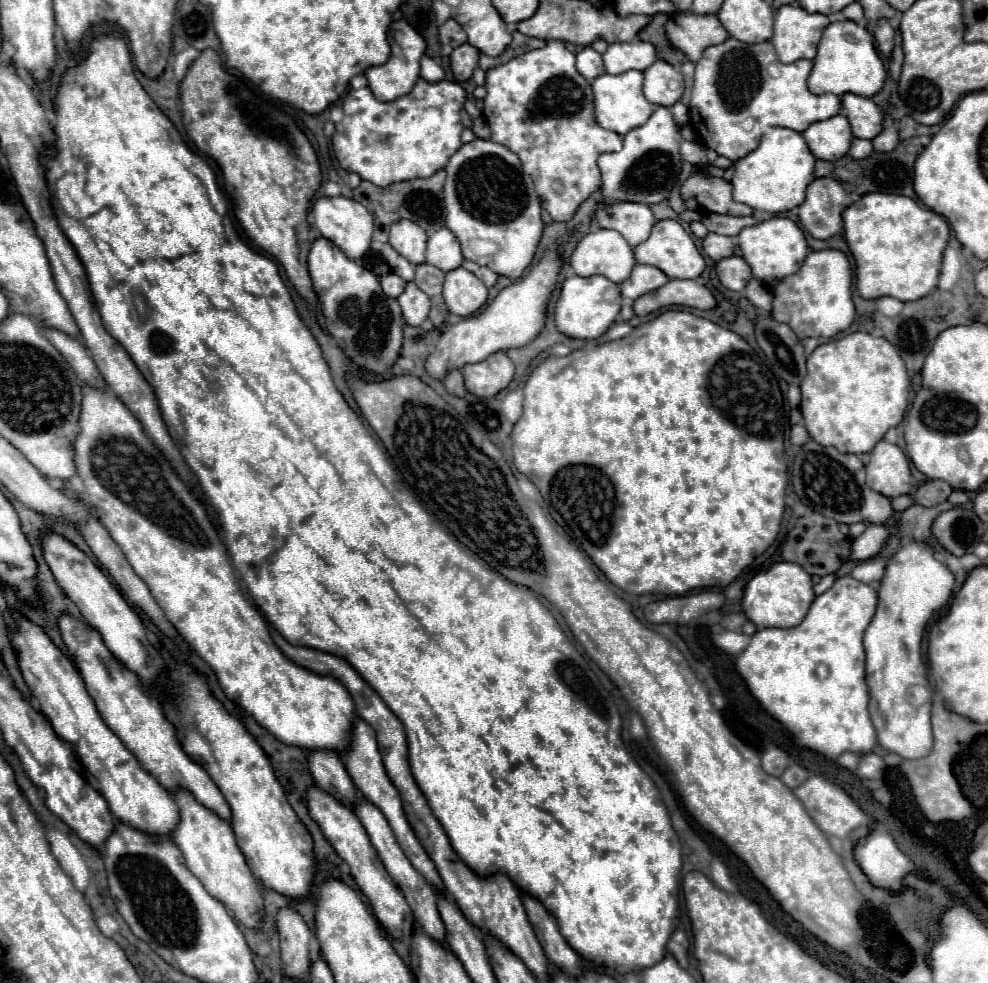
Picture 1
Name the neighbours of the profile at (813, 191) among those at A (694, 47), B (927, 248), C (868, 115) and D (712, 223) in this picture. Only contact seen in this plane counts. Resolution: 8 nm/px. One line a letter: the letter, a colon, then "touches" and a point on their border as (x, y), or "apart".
A: apart
B: touches (842, 216)
C: apart
D: apart

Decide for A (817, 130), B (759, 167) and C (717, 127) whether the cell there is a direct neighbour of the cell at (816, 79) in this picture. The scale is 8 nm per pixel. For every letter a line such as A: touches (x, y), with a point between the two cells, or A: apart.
A: apart
B: apart
C: touches (814, 92)

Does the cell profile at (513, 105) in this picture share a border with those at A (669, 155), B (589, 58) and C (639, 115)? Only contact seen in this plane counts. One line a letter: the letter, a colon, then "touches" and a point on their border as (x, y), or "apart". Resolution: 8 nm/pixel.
A: touches (599, 156)
B: touches (579, 71)
C: touches (595, 115)

